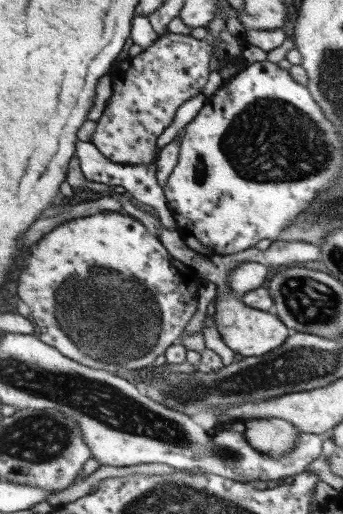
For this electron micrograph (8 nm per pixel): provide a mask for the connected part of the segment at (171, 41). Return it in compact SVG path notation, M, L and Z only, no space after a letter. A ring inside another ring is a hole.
M166 32L152 47L143 50L137 56L129 56L116 62L111 71L113 94L108 100L104 115L97 121L96 129L90 141L106 158L126 165L150 165L159 157L158 139L174 123L178 109L200 95L212 73L212 43L196 39L190 34Z

